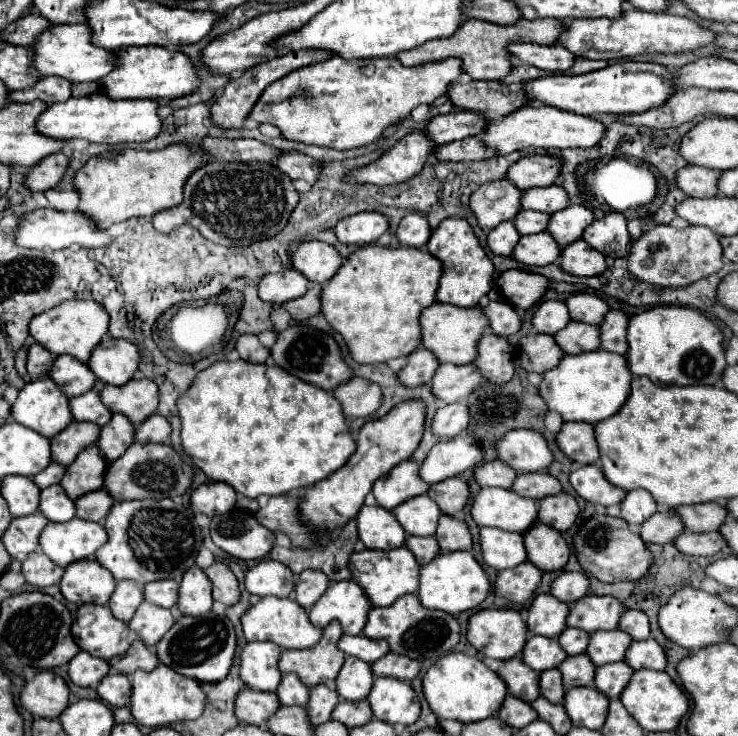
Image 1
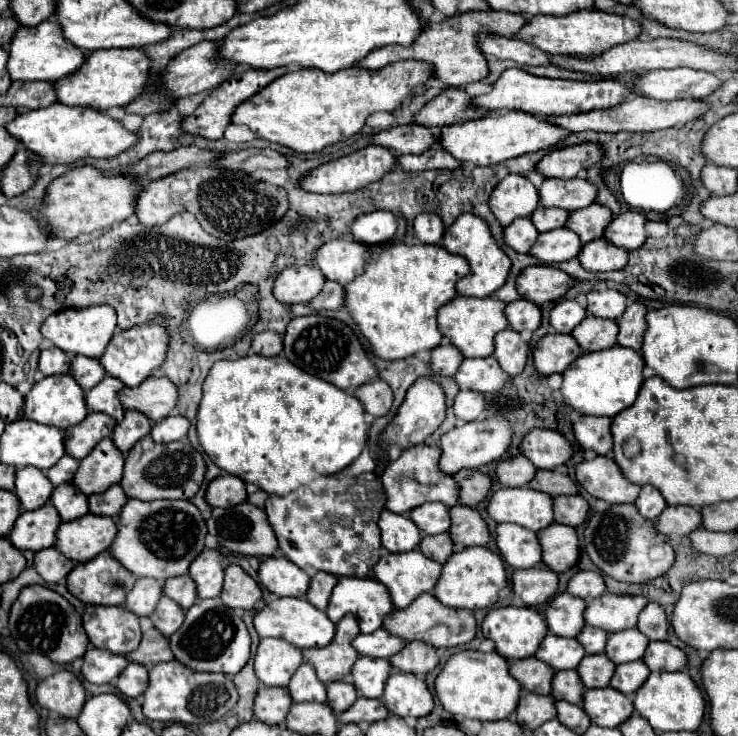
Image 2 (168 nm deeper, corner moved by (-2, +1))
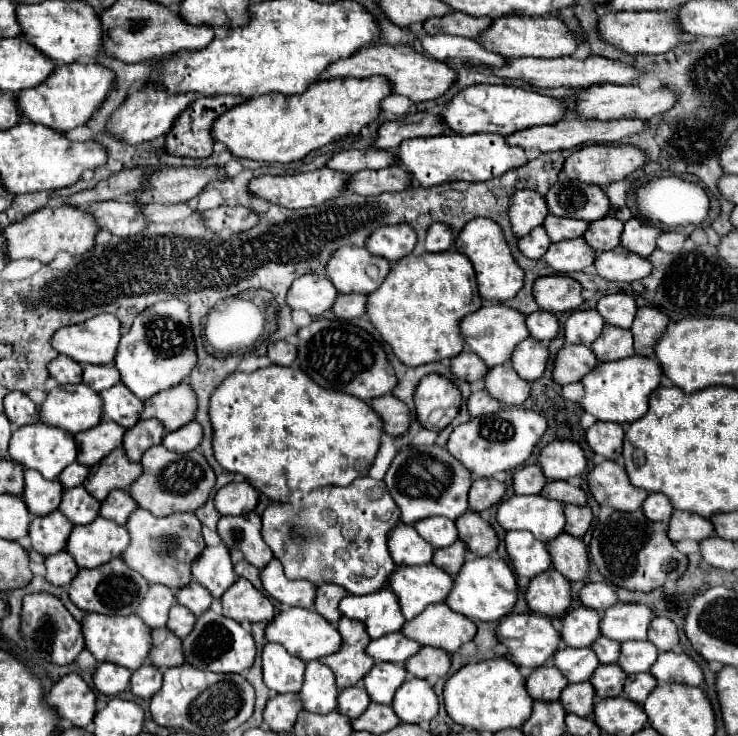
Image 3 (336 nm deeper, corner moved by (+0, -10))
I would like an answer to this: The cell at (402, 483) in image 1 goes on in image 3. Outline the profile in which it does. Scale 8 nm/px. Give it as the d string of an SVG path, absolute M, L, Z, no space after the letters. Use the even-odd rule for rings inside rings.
M405 445L399 449L395 459L391 461L387 473L385 473L385 485L391 491L391 497L395 503L399 503L401 509L401 521L407 525L417 523L425 517L447 517L457 519L467 509L467 493L473 483L471 473L467 467L455 459L447 447L441 445ZM449 475L449 483L443 481L443 477Z

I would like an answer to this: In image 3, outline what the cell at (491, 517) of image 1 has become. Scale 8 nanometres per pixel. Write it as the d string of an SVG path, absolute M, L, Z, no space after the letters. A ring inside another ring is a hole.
M513 495L511 499L499 505L497 521L507 531L527 529L539 541L547 543L563 533L565 513L561 501L545 499L543 495L531 495L531 497Z

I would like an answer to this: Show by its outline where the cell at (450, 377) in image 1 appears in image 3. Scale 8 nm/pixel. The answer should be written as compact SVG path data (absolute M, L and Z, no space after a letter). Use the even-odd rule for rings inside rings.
M511 365L489 369L485 377L485 387L487 391L491 391L491 395L495 395L495 399L505 405L521 405L531 393L529 381L521 379Z

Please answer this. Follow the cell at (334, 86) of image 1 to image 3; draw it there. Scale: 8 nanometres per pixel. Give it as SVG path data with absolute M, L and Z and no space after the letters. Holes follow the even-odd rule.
M343 77L313 83L299 95L263 95L263 99L249 99L219 115L211 127L211 137L223 143L235 157L245 157L265 163L291 163L303 159L307 153L333 143L345 135L359 135L359 131L377 119L379 103L391 95L387 79Z

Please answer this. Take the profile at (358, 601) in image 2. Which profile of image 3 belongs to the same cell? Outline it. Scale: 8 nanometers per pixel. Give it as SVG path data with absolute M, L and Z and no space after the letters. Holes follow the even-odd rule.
M381 589L363 597L347 595L339 609L343 615L363 621L371 639L379 639L387 633L395 633L403 627L405 617L399 607L399 599L391 589Z

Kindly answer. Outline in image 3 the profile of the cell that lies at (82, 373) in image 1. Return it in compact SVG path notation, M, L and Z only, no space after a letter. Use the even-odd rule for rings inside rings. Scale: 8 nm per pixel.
M85 365L83 383L93 387L99 393L105 389L111 389L119 381L121 381L121 377L119 377L119 371L115 369L115 365Z

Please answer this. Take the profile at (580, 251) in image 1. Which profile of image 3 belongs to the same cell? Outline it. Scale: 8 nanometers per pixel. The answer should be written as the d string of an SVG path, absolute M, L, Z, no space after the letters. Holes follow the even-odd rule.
M615 247L611 251L599 253L595 259L595 267L603 279L625 281L625 283L639 281L639 279L647 277L653 269L649 259L635 255L635 253L627 251L625 247Z

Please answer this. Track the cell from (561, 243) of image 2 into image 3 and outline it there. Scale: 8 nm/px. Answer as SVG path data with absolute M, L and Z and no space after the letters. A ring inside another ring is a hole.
M569 239L551 243L549 251L545 253L545 261L557 271L557 273L573 273L583 271L593 265L597 251L587 245L585 239Z

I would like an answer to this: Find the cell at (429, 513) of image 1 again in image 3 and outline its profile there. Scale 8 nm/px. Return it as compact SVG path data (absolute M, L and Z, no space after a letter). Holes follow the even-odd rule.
M443 517L421 519L419 523L415 523L415 529L427 543L431 543L437 549L449 547L451 543L455 543L459 539L455 523L451 519L443 519Z

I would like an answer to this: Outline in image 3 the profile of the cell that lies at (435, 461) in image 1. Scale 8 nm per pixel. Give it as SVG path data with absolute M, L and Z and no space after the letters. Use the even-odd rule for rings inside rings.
M507 407L501 413L475 417L467 423L457 425L449 437L447 449L473 473L475 479L483 479L493 477L495 473L501 471L515 469L519 467L519 463L525 463L545 431L547 431L545 415L523 407Z

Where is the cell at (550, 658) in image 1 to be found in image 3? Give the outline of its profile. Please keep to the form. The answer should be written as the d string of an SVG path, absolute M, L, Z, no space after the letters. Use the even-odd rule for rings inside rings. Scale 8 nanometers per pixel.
M563 647L553 655L551 661L559 671L569 679L569 683L579 683L579 681L589 681L595 669L599 667L599 659L593 649L573 649L573 647Z

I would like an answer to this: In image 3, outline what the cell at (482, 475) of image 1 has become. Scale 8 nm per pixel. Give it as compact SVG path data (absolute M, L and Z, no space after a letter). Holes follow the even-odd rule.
M525 465L515 471L513 475L513 489L517 495L537 495L545 487L547 477L543 475L541 467L535 465Z

